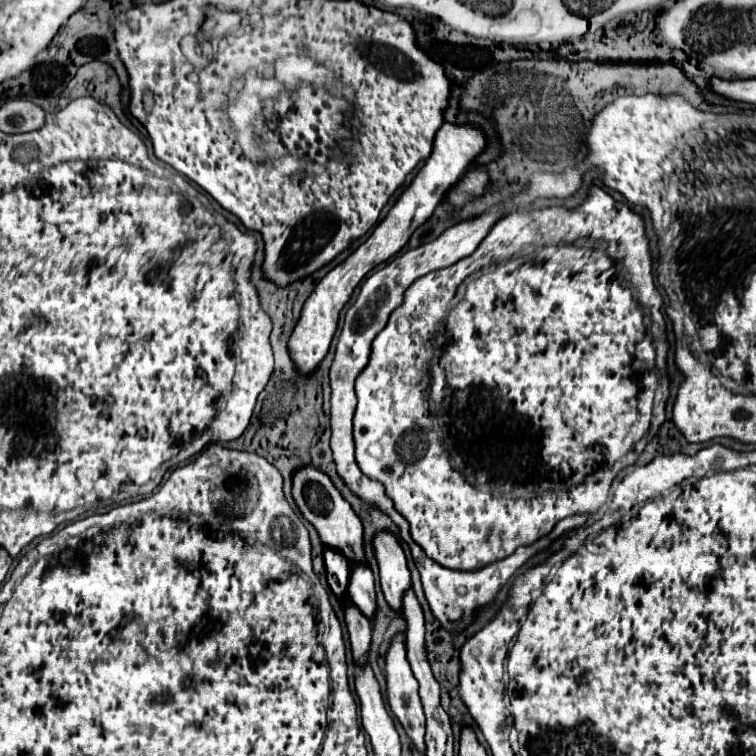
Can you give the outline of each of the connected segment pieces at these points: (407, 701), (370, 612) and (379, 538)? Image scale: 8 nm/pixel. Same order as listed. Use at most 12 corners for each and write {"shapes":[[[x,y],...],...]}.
{"shapes":[[[399,634],[387,652],[387,696],[415,748],[425,754],[419,684]],[[369,566],[353,568],[349,596],[365,618],[377,612],[377,594]],[[389,532],[373,540],[381,590],[401,616],[411,572],[401,544]]]}

